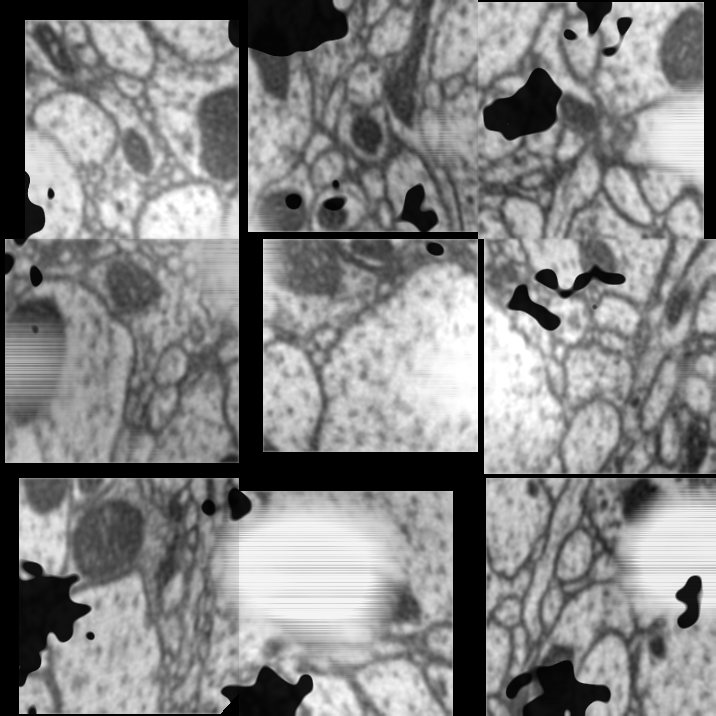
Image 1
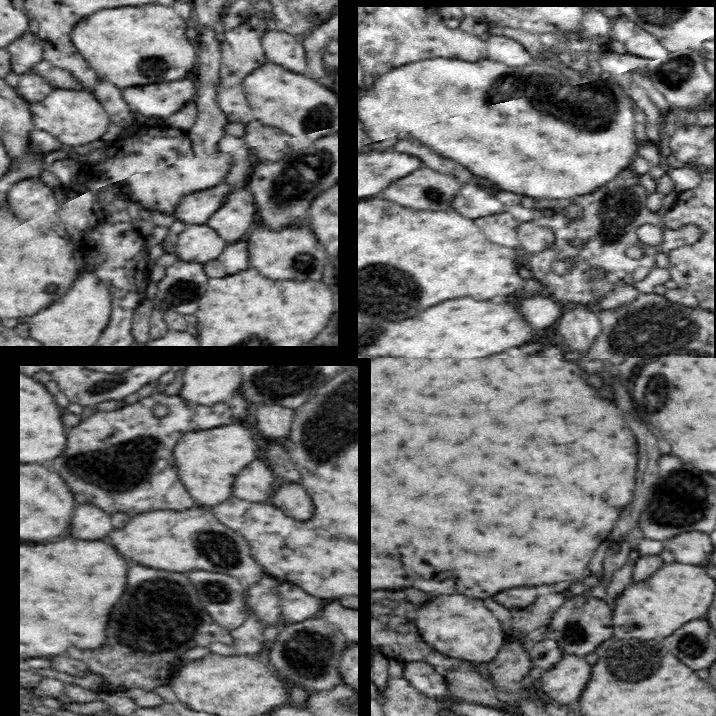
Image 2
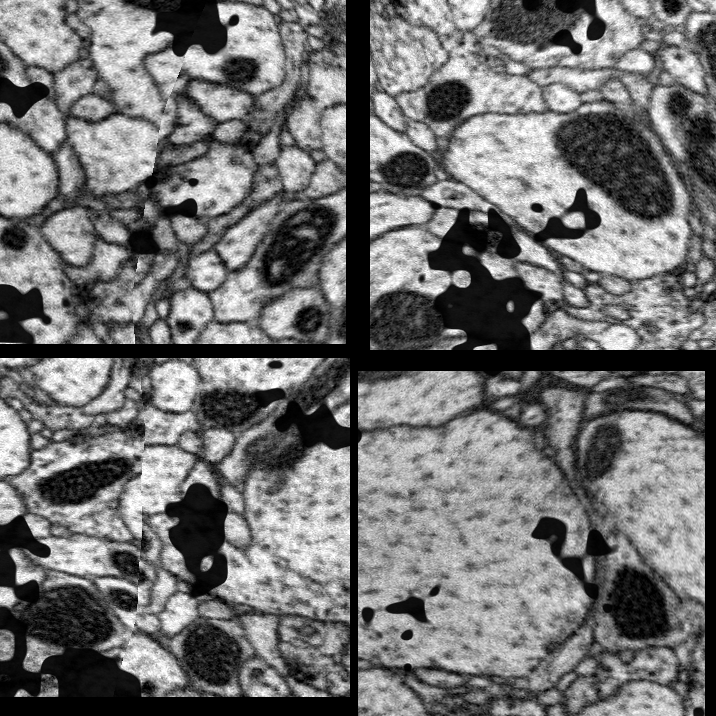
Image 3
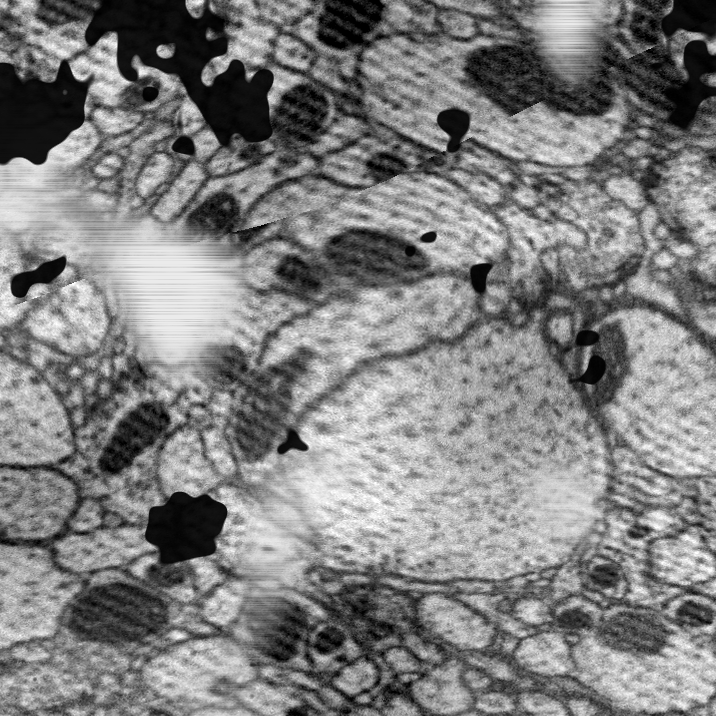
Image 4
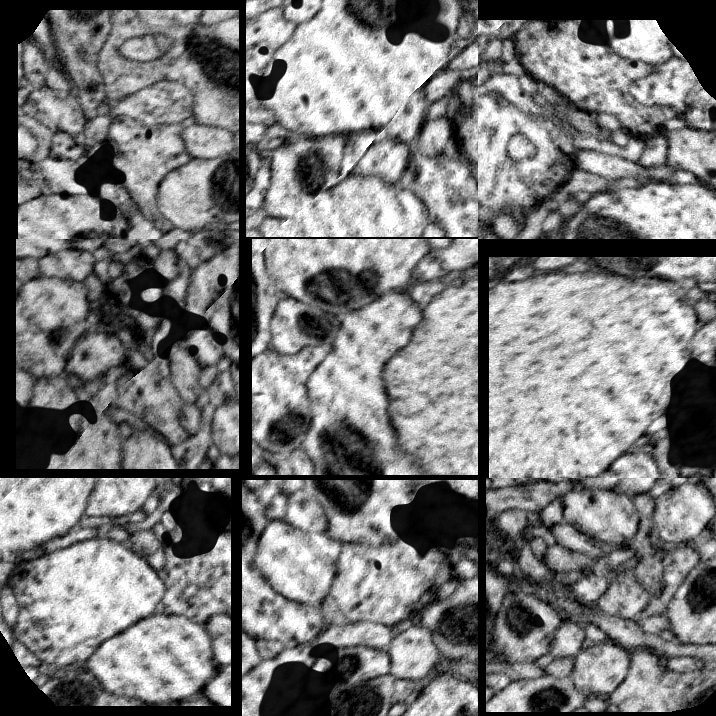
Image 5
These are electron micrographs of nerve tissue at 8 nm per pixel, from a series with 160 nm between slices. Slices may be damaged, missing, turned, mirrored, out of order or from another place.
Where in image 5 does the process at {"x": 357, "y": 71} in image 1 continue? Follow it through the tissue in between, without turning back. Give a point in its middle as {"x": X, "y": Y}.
{"x": 523, "y": 630}

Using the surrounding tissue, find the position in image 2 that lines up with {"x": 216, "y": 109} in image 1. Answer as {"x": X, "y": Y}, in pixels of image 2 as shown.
{"x": 132, "y": 463}

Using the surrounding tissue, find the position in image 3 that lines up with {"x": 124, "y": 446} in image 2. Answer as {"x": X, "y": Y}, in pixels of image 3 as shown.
{"x": 76, "y": 474}

